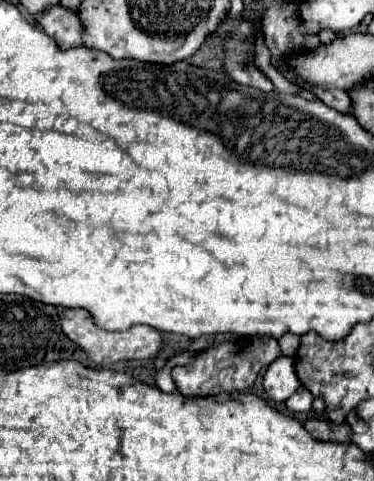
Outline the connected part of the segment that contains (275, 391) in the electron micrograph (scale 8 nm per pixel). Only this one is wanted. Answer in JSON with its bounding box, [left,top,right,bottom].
[264,356,300,402]

